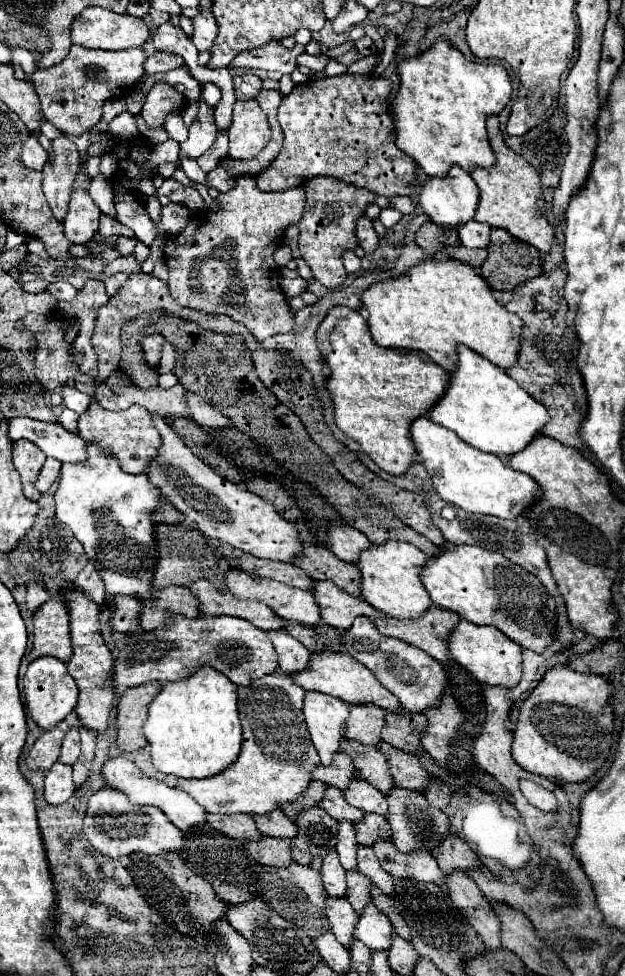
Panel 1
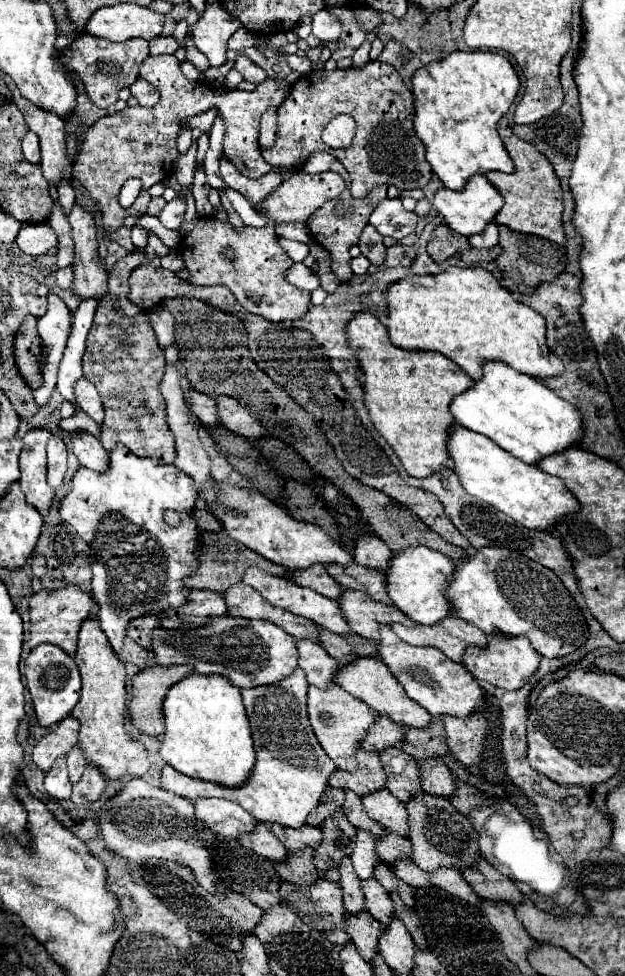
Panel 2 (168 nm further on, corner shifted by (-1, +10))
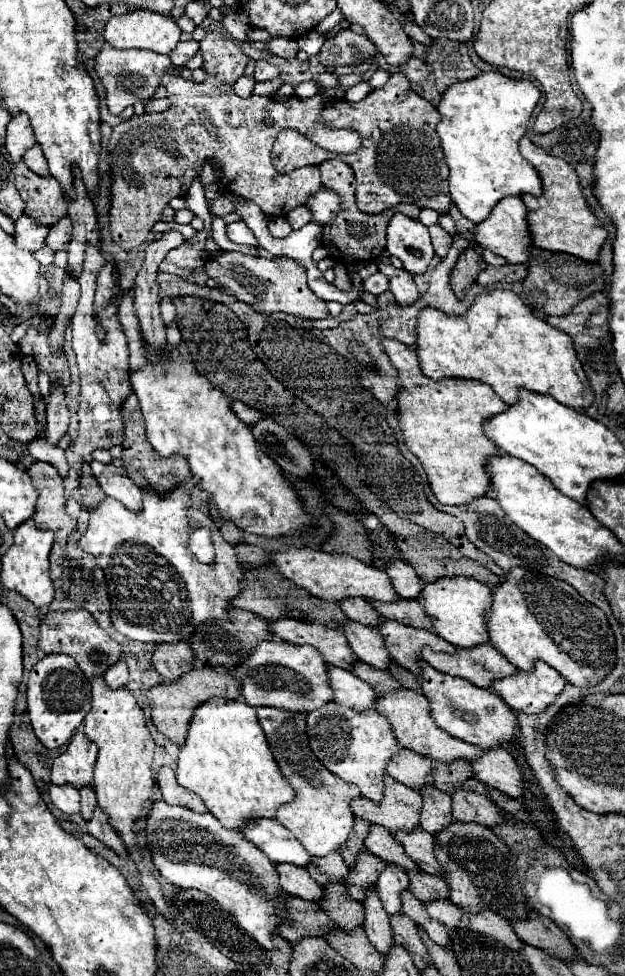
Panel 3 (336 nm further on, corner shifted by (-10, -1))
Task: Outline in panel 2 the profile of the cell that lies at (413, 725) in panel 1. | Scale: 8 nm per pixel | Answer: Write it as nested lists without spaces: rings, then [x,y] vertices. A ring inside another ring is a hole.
[[[433,718],[431,726],[427,730],[409,730],[407,728],[407,742],[399,746],[403,752],[413,756],[415,760],[429,760],[429,758],[441,758],[447,756],[451,750],[445,742],[445,730],[443,722],[439,718]]]

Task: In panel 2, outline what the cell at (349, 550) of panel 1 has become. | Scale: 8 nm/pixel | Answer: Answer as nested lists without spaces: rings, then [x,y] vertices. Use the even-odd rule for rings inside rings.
[[[359,536],[355,546],[355,562],[373,570],[387,570],[393,552],[373,536]]]

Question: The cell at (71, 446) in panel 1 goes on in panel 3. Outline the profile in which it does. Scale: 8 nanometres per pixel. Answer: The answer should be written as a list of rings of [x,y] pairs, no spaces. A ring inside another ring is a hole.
[[[108,463],[102,475],[96,477],[96,481],[100,483],[106,495],[118,499],[122,505],[126,505],[132,511],[140,511],[142,505],[140,487],[126,475],[124,467],[116,467],[114,463]]]

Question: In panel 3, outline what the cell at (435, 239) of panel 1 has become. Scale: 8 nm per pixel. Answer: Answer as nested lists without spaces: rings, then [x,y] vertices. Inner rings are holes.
[[[468,247],[464,249],[464,253],[460,253],[452,269],[452,291],[456,293],[456,297],[464,297],[464,291],[470,287],[472,281],[476,281],[476,275],[482,269],[486,269],[486,261],[482,259],[482,255],[478,255],[474,247]]]

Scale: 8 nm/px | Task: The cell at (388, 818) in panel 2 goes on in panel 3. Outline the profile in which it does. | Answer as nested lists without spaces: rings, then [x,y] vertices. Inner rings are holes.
[[[416,827],[412,831],[404,831],[404,833],[396,833],[396,841],[404,847],[404,851],[412,857],[412,861],[416,861],[416,865],[420,865],[422,871],[426,873],[436,873],[440,875],[440,865],[434,857],[432,845],[434,845],[434,835],[426,833],[424,829]]]

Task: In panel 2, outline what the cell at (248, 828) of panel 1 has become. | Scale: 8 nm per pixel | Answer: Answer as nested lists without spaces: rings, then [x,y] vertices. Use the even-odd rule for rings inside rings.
[[[263,822],[259,824],[259,830],[255,830],[255,834],[245,834],[243,838],[239,838],[239,842],[241,846],[253,850],[261,858],[267,858],[269,862],[285,862],[289,854]]]

